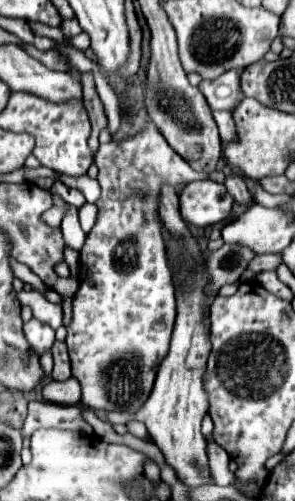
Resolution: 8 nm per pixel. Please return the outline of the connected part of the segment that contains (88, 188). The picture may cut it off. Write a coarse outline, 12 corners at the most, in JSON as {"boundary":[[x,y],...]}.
{"boundary":[[58,174],[66,186],[80,190],[88,202],[96,202],[100,186],[88,174],[70,178]]}

